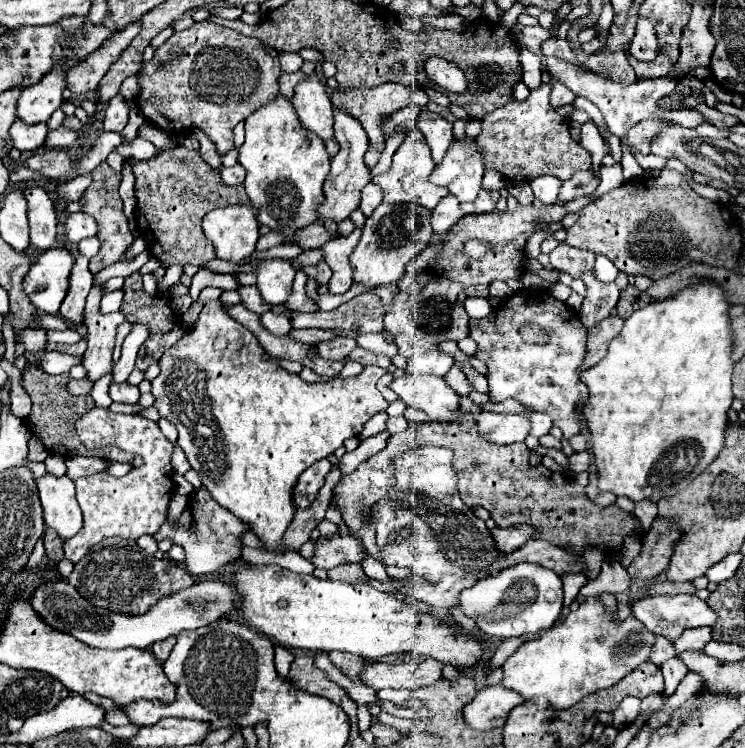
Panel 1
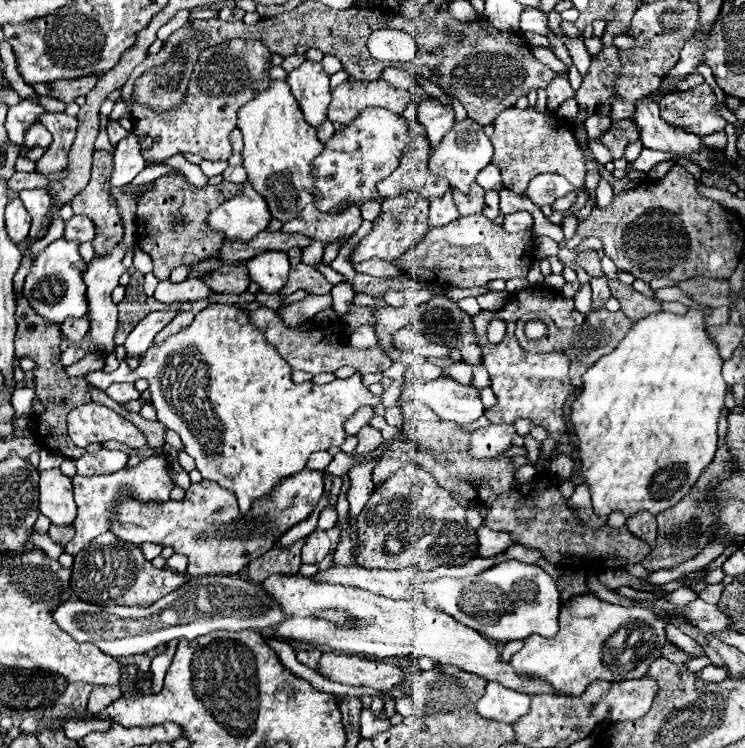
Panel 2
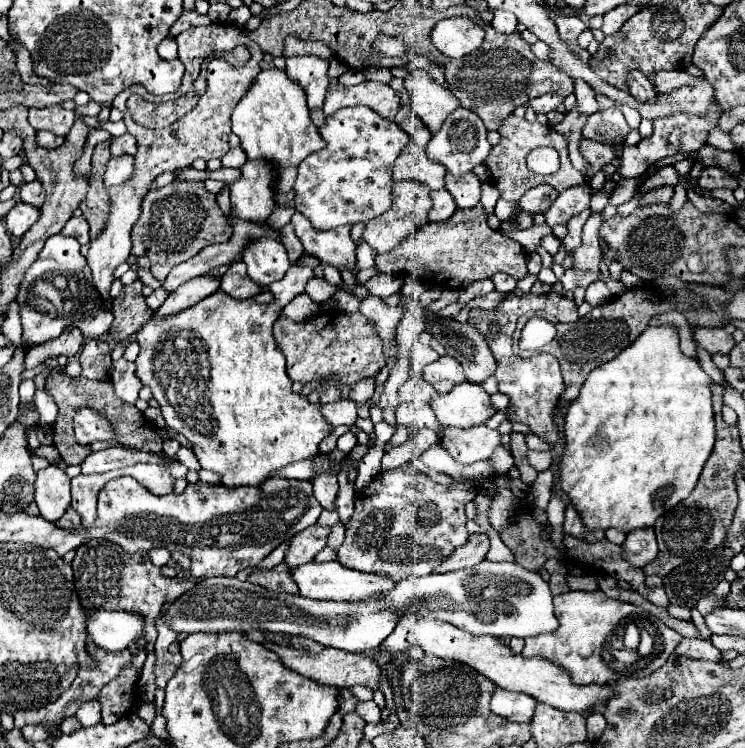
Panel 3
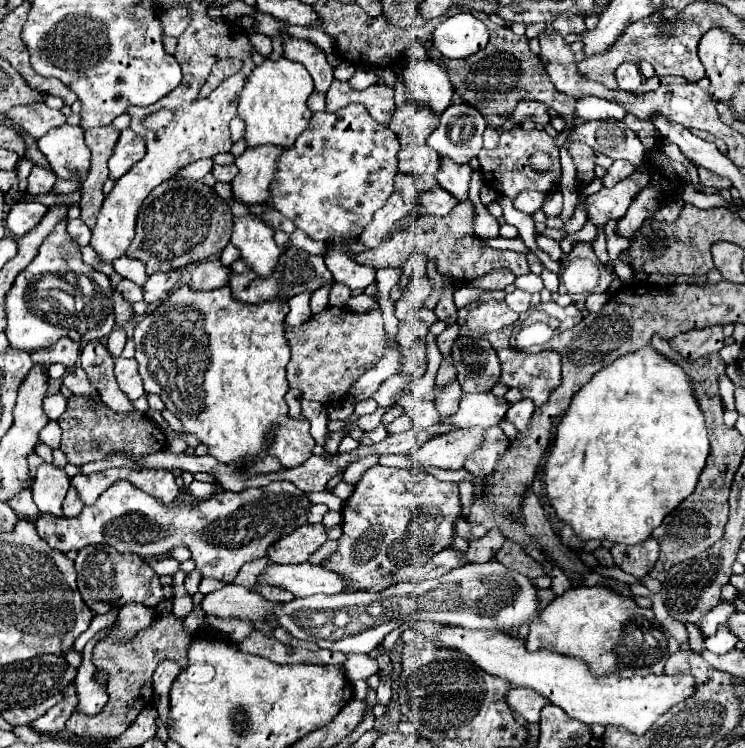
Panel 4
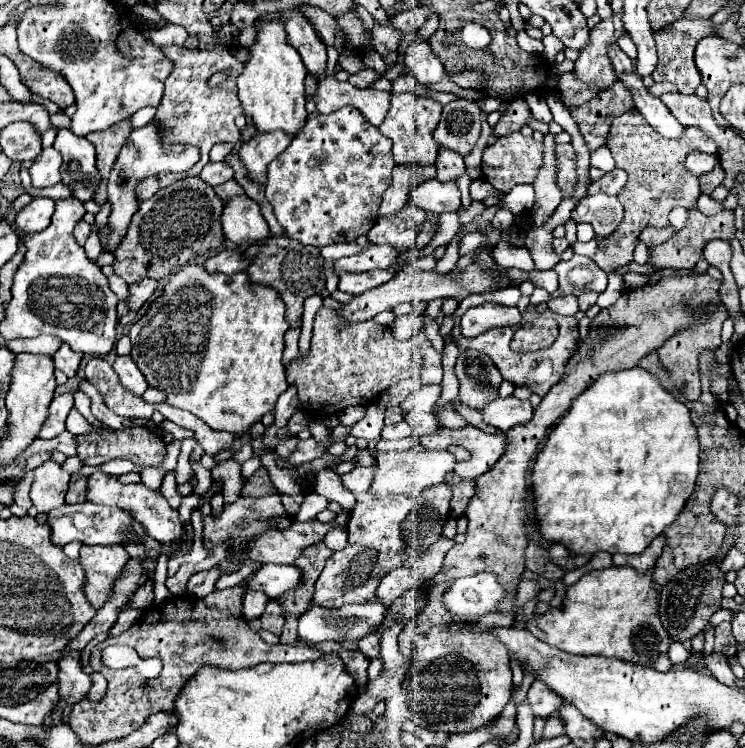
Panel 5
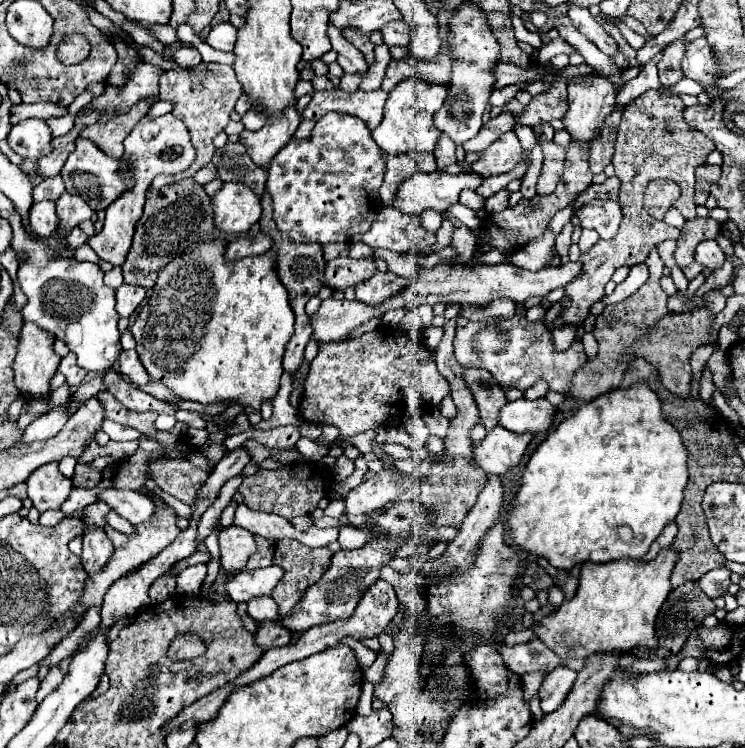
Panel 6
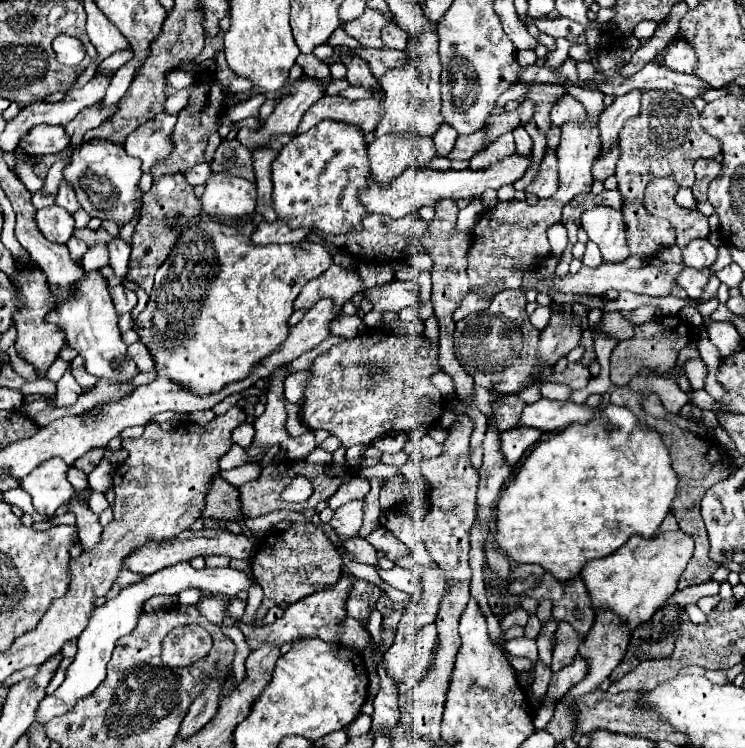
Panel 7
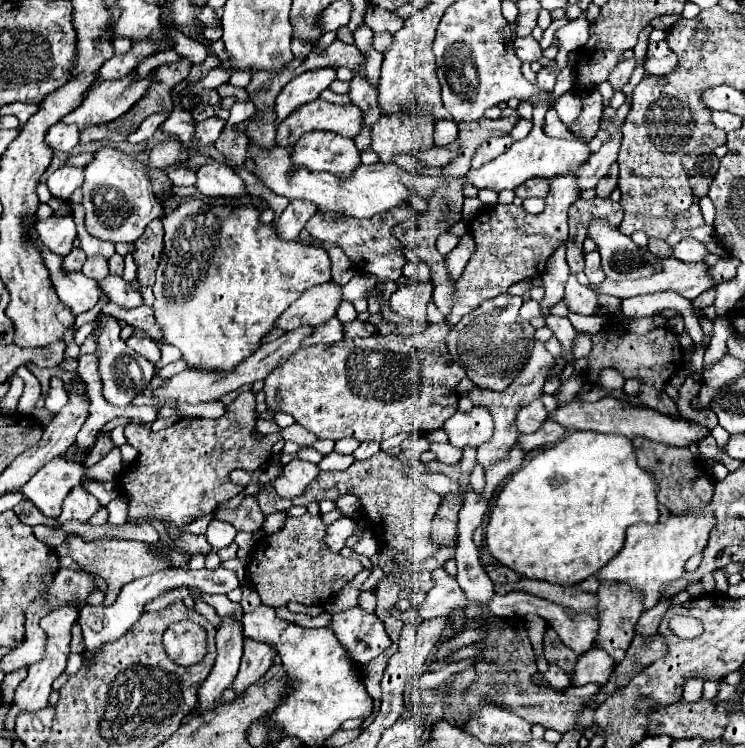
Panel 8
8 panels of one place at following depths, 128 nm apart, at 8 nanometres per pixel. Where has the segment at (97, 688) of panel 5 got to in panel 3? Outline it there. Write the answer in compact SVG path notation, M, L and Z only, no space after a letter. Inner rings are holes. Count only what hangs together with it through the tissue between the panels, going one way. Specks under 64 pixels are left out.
M90 700L88 704L84 704L84 706L76 712L76 718L80 720L80 724L82 724L84 728L100 724L100 704L96 704L96 700Z

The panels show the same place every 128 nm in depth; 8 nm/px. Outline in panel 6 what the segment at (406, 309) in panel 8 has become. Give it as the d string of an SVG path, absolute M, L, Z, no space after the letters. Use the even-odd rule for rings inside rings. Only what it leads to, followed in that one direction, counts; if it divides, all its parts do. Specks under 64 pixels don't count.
M376 272L372 276L372 280L366 280L364 284L358 284L354 290L356 290L356 298L358 300L364 300L366 304L380 304L384 302L386 298L390 298L392 294L400 292L404 288L406 280L396 276L394 272Z

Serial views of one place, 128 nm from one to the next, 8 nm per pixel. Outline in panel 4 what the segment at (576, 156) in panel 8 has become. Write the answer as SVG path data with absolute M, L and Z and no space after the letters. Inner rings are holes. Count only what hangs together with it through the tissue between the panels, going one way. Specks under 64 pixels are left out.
M434 186L428 192L424 192L420 202L424 206L424 212L432 216L448 216L448 212L458 204L458 200L440 186Z

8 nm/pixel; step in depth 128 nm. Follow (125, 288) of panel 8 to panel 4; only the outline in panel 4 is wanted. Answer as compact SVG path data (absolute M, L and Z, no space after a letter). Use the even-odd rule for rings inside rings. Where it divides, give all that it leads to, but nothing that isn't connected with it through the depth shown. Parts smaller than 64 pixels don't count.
M184 268L166 274L152 274L144 284L144 300L146 302L166 300L170 292L182 282L182 278L184 278Z

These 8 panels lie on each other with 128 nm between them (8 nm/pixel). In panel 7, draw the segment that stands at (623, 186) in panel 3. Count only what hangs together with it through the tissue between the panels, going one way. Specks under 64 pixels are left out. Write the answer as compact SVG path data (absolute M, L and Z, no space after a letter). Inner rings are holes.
M592 206L582 212L582 226L588 232L588 238L598 244L606 262L624 262L628 258L622 210Z

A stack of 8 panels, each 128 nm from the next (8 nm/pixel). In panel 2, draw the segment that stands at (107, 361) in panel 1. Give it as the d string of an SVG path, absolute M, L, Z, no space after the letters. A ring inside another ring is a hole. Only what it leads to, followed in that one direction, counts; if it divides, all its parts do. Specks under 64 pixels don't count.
M124 244L116 246L106 256L94 256L84 272L84 284L86 284L86 300L88 300L88 316L90 316L90 336L96 346L96 354L100 360L106 360L110 352L114 352L114 334L118 328L118 308L112 304L110 294L118 286L118 278L126 272L122 266L124 258Z

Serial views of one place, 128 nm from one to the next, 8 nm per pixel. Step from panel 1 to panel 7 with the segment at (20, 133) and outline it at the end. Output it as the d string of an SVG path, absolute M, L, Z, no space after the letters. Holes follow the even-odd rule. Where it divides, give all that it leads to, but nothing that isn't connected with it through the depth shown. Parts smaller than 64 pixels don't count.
M88 140L82 142L70 156L70 162L64 168L64 180L68 180L68 184L72 184L82 208L90 214L90 216L98 216L100 220L112 220L118 226L128 224L134 216L136 216L136 208L138 208L138 180L142 176L140 170L140 160L136 160L134 156L128 156L126 150L120 144L112 144L108 140Z

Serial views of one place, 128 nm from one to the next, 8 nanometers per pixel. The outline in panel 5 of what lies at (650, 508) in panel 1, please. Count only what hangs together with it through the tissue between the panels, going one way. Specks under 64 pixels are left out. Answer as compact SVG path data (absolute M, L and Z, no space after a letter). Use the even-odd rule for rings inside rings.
M660 534L656 540L652 540L652 544L650 544L644 552L636 554L636 556L614 554L612 560L614 560L616 566L630 566L630 568L634 568L634 570L640 572L640 574L646 574L648 570L654 568L658 556L662 554L662 548L664 548L664 534Z

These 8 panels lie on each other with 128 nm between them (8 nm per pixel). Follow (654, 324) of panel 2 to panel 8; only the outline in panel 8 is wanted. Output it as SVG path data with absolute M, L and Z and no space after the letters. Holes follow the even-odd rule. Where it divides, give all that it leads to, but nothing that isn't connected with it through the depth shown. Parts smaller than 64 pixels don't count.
M572 430L512 474L496 498L484 542L488 552L514 572L550 584L572 586L598 572L622 550L628 526L638 522L656 524L658 516L658 478L648 468L638 466L632 440L618 434Z

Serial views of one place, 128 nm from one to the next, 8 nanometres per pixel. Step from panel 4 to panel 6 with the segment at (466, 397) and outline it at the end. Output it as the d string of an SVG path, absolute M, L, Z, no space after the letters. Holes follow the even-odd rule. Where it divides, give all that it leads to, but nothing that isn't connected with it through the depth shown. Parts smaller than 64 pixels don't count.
M520 398L514 402L506 402L500 408L498 424L512 432L546 432L554 420L554 410L556 408L544 398L534 402Z

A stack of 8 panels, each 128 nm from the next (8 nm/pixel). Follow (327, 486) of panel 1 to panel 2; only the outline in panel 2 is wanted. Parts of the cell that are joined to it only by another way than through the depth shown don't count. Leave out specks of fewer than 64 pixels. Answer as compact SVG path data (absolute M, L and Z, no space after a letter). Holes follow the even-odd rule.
M304 538L296 540L292 546L282 548L274 546L264 556L252 560L248 564L248 576L252 582L262 582L270 574L296 574L300 568L300 552L304 546Z

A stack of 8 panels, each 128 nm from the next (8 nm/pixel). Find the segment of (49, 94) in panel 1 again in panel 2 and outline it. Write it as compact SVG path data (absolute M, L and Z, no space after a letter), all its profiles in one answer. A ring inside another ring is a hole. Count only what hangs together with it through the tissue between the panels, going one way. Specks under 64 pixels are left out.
M24 98L24 100L20 100L20 104L12 106L8 110L8 116L6 116L8 138L22 148L22 144L24 144L24 132L32 124L40 122L40 116L44 112L46 112L46 108L36 98Z

